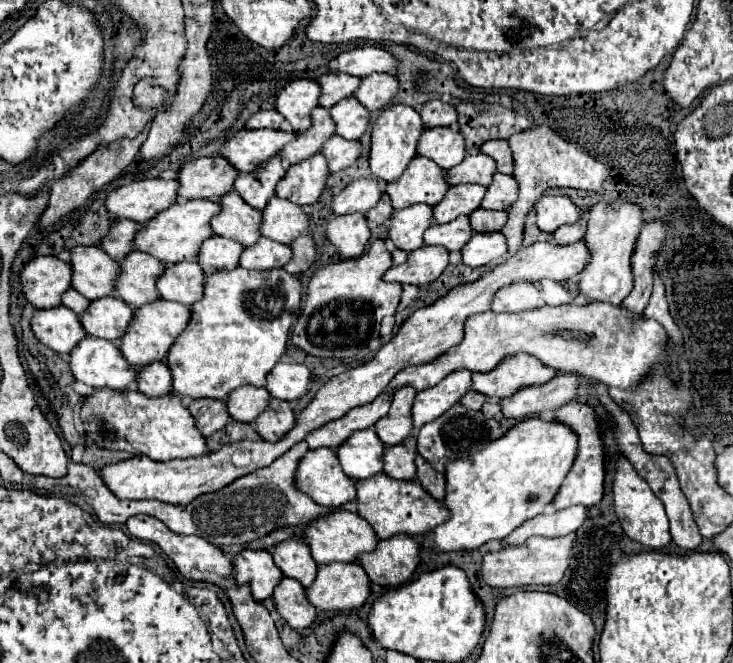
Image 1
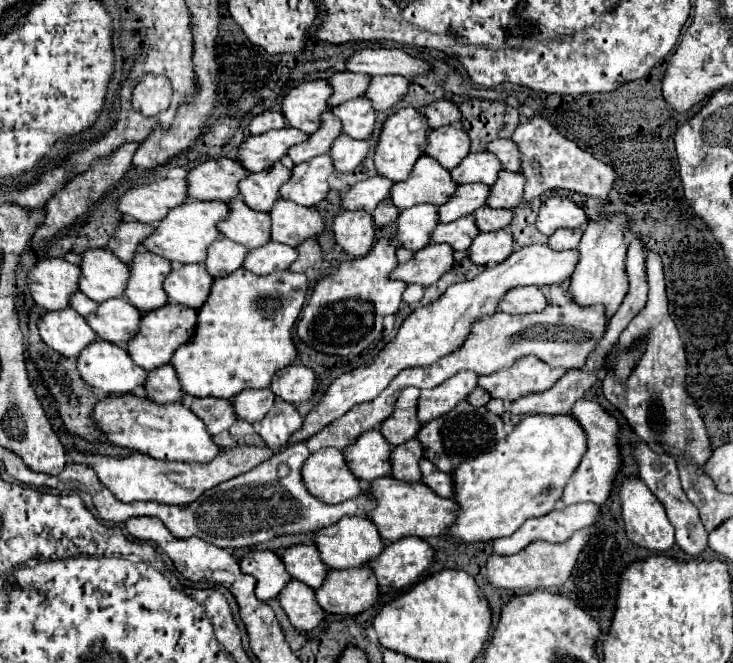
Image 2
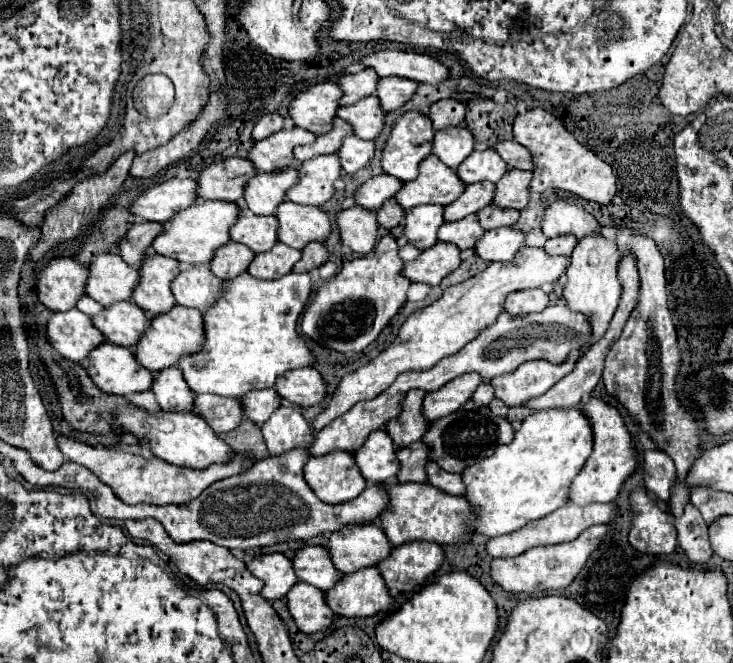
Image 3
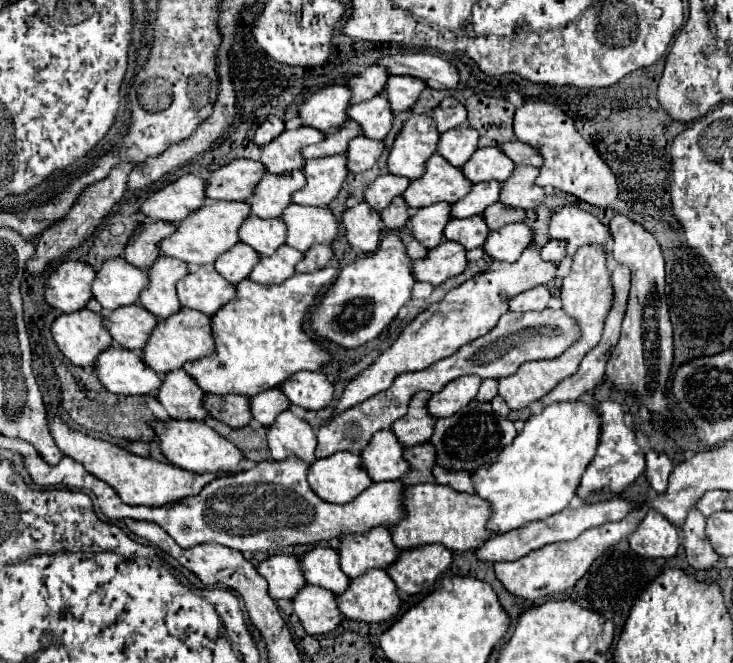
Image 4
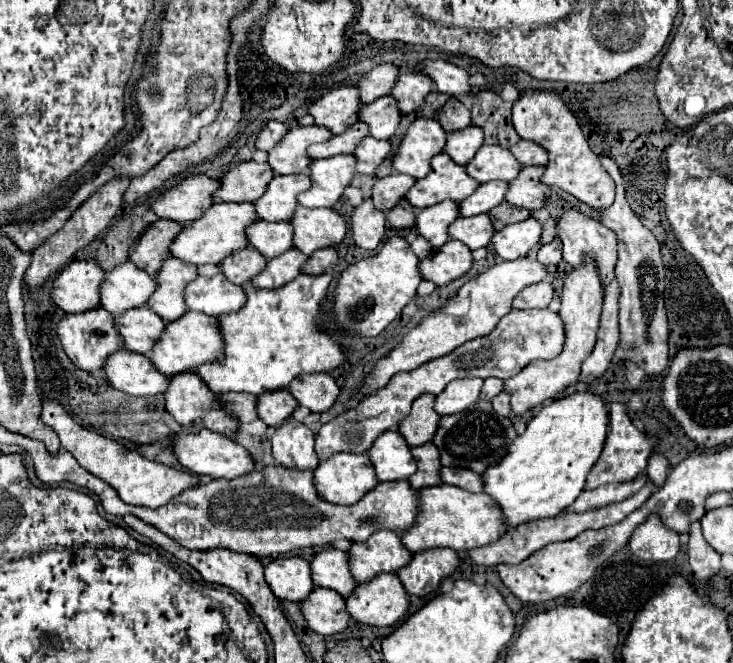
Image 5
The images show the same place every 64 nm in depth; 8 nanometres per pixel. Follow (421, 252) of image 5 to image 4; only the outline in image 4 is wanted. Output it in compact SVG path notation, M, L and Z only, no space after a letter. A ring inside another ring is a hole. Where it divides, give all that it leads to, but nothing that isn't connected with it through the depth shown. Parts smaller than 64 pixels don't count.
M412 240L410 244L406 244L406 256L410 258L410 260L418 260L418 258L424 258L424 254L426 254L428 250L422 246L422 244L418 244L416 240Z

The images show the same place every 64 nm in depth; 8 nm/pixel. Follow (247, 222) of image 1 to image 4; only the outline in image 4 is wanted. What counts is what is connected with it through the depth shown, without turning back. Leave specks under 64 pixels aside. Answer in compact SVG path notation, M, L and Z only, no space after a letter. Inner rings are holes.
M250 214L248 220L244 220L244 224L240 226L238 236L240 236L240 242L252 246L258 254L270 256L272 252L276 252L278 246L284 244L286 226L280 218L264 220Z

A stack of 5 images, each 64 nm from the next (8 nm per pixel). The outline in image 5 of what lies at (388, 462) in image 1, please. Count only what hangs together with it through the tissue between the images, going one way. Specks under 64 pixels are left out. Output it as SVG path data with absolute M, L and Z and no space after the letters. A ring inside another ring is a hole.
M428 442L424 446L416 446L412 448L412 456L416 456L416 466L418 470L408 478L410 486L414 490L420 490L424 486L436 486L440 484L440 454L438 448Z

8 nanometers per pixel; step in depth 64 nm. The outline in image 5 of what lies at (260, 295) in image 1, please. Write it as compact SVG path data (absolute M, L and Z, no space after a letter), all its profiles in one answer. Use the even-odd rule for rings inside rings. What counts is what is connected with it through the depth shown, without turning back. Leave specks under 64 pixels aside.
M300 274L296 280L276 288L260 290L244 284L246 304L236 312L218 316L224 340L222 356L196 368L204 384L214 392L248 392L260 396L264 390L282 390L302 372L328 372L344 362L342 348L320 326L320 304L326 296L328 274Z

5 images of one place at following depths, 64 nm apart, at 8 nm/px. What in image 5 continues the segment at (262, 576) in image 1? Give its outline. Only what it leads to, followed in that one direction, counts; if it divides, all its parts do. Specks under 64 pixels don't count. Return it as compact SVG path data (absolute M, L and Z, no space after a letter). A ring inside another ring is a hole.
M282 556L264 566L270 590L278 600L302 602L314 588L310 578L310 564L300 556Z

